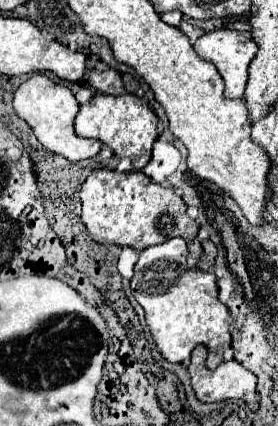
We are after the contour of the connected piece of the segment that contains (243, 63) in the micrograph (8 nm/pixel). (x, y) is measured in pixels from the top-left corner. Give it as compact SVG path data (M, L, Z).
M221 28L203 34L195 42L195 52L203 60L215 64L215 68L223 76L225 98L243 98L249 64L257 52L257 46L249 36L243 36L237 30Z

